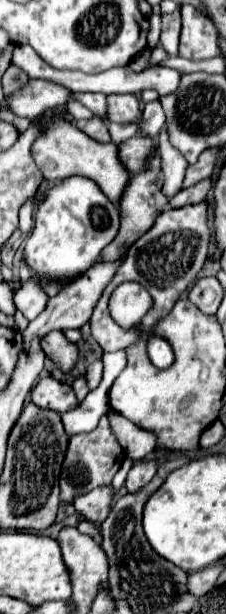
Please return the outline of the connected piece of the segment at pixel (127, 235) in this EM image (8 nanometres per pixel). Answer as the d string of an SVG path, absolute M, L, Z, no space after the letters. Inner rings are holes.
M155 153L151 157L151 163L147 165L147 171L139 171L139 173L133 173L129 177L129 183L121 195L121 201L119 201L119 211L121 211L121 231L117 233L117 237L103 249L103 253L99 255L99 259L95 263L103 263L103 261L119 261L123 257L123 251L125 247L133 245L141 235L145 235L155 219L165 211L167 207L167 197L163 195L163 187L157 183L161 177L161 153Z

